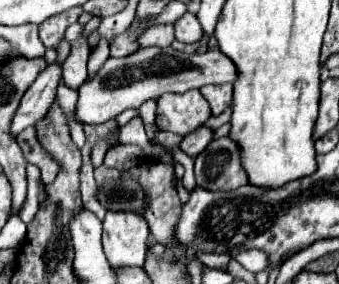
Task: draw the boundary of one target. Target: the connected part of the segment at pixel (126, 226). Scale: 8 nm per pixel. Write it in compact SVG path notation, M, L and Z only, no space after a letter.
M108 211L102 245L110 267L142 267L146 259L148 223L134 211Z

